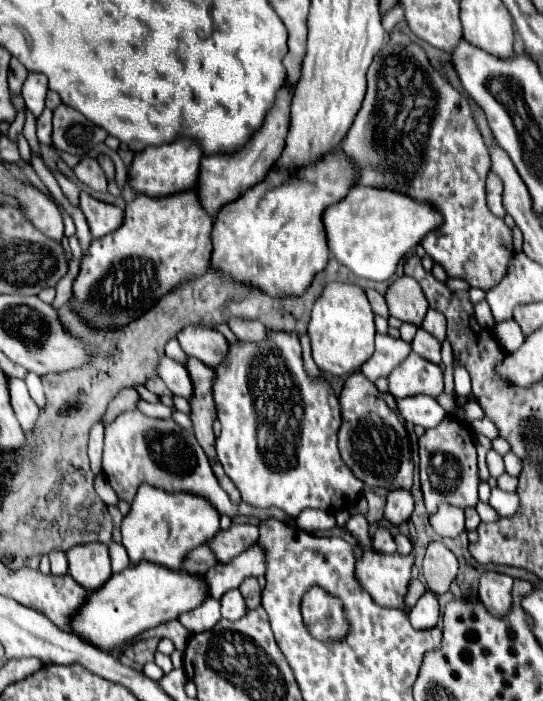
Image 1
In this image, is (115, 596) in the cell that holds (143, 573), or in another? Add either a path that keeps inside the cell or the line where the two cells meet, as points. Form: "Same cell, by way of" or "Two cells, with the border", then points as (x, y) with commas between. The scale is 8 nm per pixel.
Same cell, by way of (120, 597)

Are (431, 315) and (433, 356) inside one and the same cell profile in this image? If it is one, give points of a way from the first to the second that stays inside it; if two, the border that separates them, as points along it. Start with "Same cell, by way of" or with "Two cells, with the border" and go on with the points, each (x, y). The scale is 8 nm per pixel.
Two cells, with the border (421, 327), (424, 330), (426, 330), (426, 332), (432, 334), (432, 336), (434, 336), (434, 338), (436, 338), (436, 340), (439, 340), (441, 343)

